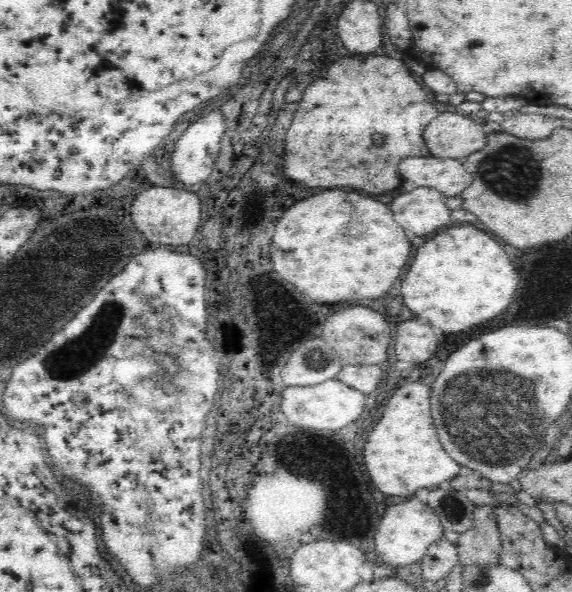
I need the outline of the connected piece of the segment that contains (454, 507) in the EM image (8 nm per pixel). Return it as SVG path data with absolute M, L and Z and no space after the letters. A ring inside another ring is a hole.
M430 488L427 503L439 515L445 531L459 534L471 531L476 505L469 500L465 490Z

